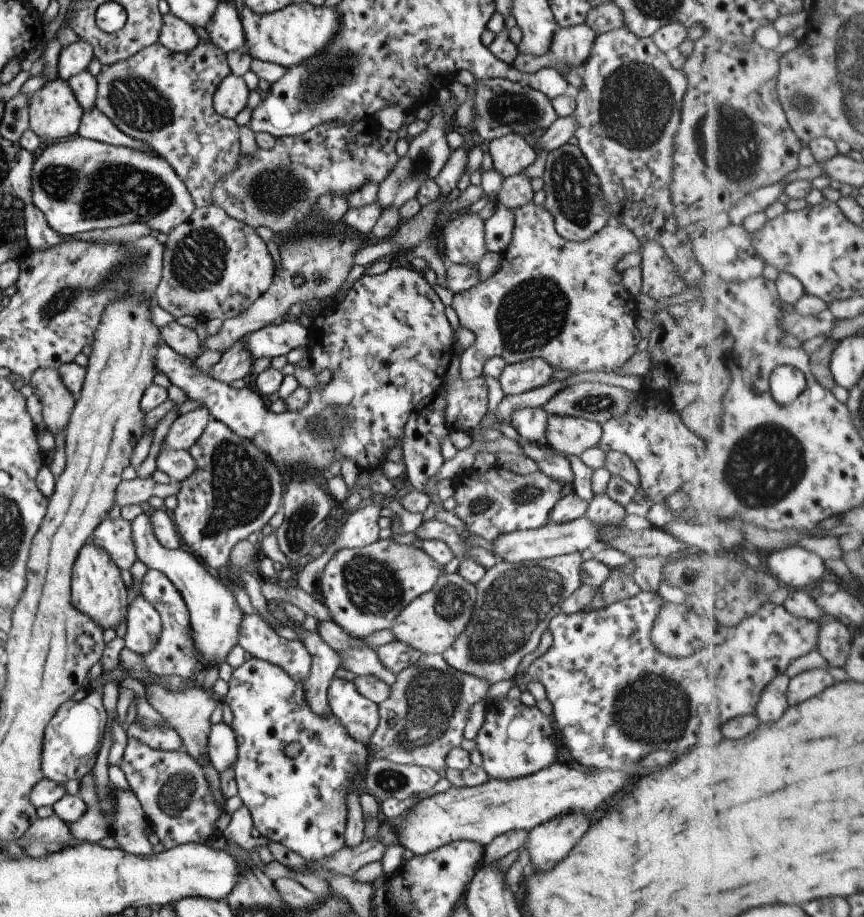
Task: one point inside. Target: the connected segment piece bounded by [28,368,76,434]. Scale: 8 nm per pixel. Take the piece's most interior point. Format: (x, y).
(58, 402)

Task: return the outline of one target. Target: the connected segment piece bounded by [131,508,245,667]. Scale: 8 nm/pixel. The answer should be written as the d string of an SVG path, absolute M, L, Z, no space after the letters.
M149 509L131 520L132 538L136 556L140 562L144 562L149 569L156 569L165 574L178 588L190 615L190 628L194 646L200 660L205 667L219 666L226 662L230 650L238 644L240 636L240 624L244 618L244 612L238 606L232 588L218 573L213 573L207 568L200 558L184 546L170 550L162 546L150 524Z

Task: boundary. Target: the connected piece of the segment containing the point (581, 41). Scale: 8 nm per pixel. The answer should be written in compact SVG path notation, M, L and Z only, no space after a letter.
M586 23L559 28L546 54L532 56L518 53L512 64L518 71L529 74L535 74L540 69L553 68L566 78L568 70L579 71L588 60L596 37Z

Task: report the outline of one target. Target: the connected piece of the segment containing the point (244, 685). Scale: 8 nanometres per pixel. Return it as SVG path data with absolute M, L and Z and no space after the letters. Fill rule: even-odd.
M256 657L245 660L242 666L233 670L231 679L229 680L228 694L221 702L230 707L233 715L231 727L238 744L238 758L236 758L236 764L233 766L236 775L236 786L238 786L237 795L240 796L244 806L250 811L254 827L259 830L262 836L266 836L268 840L280 842L280 844L283 844L286 848L292 850L292 852L300 854L306 862L320 862L320 860L332 856L334 852L338 852L340 848L345 846L345 830L348 822L346 796L348 796L352 790L363 786L364 770L367 766L366 760L368 760L368 747L364 746L364 744L360 744L360 742L356 742L332 714L330 714L330 716L316 716L316 714L310 710L304 692L303 681L292 680L291 675L284 672L284 669L280 668L280 665L275 665ZM292 742L302 744L302 750L300 750L300 754L298 754L296 758L290 758L284 752L285 747Z

